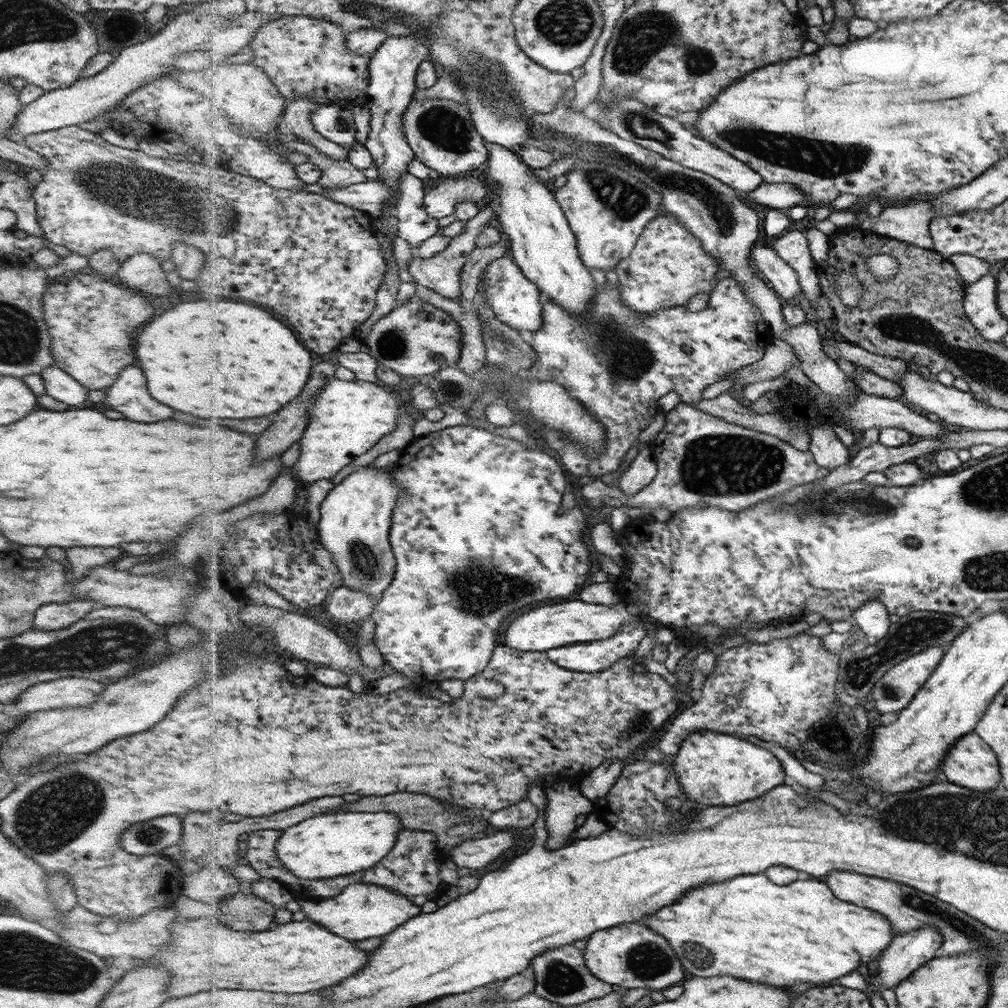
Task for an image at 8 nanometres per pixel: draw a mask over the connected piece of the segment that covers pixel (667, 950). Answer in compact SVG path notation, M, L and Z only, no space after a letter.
M636 922L596 932L596 936L586 941L588 946L583 950L583 955L586 957L587 967L608 984L618 984L623 989L651 988L662 991L684 980L683 963L671 944L661 934Z

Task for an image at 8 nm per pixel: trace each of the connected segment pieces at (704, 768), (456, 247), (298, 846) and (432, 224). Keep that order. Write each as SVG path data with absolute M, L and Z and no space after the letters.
M696 732L684 740L674 764L676 772L680 772L680 784L688 788L688 796L706 806L736 806L760 798L784 782L778 757L746 740L716 732Z
M494 207L480 210L474 218L468 220L462 234L452 240L450 246L443 252L429 258L421 258L414 255L409 262L409 271L414 275L415 280L428 288L434 289L442 296L444 302L453 303L454 301L459 301L463 266L469 260L471 253L477 249L476 238L481 233L481 228L484 225L488 225L495 214Z
M393 812L322 814L288 828L278 852L284 868L290 868L303 879L336 878L378 867L394 850L403 829L401 816Z
M410 172L404 174L401 190L403 195L398 206L396 206L398 210L398 218L400 219L399 236L408 241L412 246L412 249L416 251L420 248L423 242L430 240L432 236L438 234L438 230L441 228L440 222L438 222L438 219L432 218L425 207L425 198L427 194L426 188L424 188L424 180L422 178L418 178L418 176L415 176Z

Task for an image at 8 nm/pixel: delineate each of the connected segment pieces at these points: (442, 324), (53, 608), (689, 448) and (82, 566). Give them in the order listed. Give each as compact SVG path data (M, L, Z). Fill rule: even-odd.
M416 294L379 320L365 343L381 365L421 381L428 375L457 366L461 357L462 335L460 325L452 314Z
M83 599L64 604L44 604L36 610L33 628L42 631L64 630L74 622L84 620L95 608L96 603Z
M680 402L665 416L666 424L663 429L656 439L648 444L652 458L657 464L657 475L653 481L634 496L626 496L618 485L607 485L599 479L592 481L582 487L582 498L588 502L588 506L592 506L597 511L604 507L618 509L628 506L642 508L649 512L655 508L664 508L674 513L674 511L684 511L689 508L706 507L740 512L761 500L783 495L795 486L815 483L830 472L830 468L820 465L810 451L800 451L795 445L780 440L777 436L744 428L742 424L732 424L731 421L712 416L711 413L696 409L690 404Z
M73 546L65 549L65 552L77 576L88 572L88 568L110 565L125 555L120 546Z

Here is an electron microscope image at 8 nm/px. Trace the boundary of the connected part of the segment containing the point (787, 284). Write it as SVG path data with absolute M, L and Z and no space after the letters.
M756 246L756 248L752 250L752 262L754 270L758 272L769 286L775 289L780 296L780 299L784 298L792 302L794 301L794 296L800 294L802 287L799 283L799 277L795 272L795 269L793 269L783 257L780 257L774 249Z

